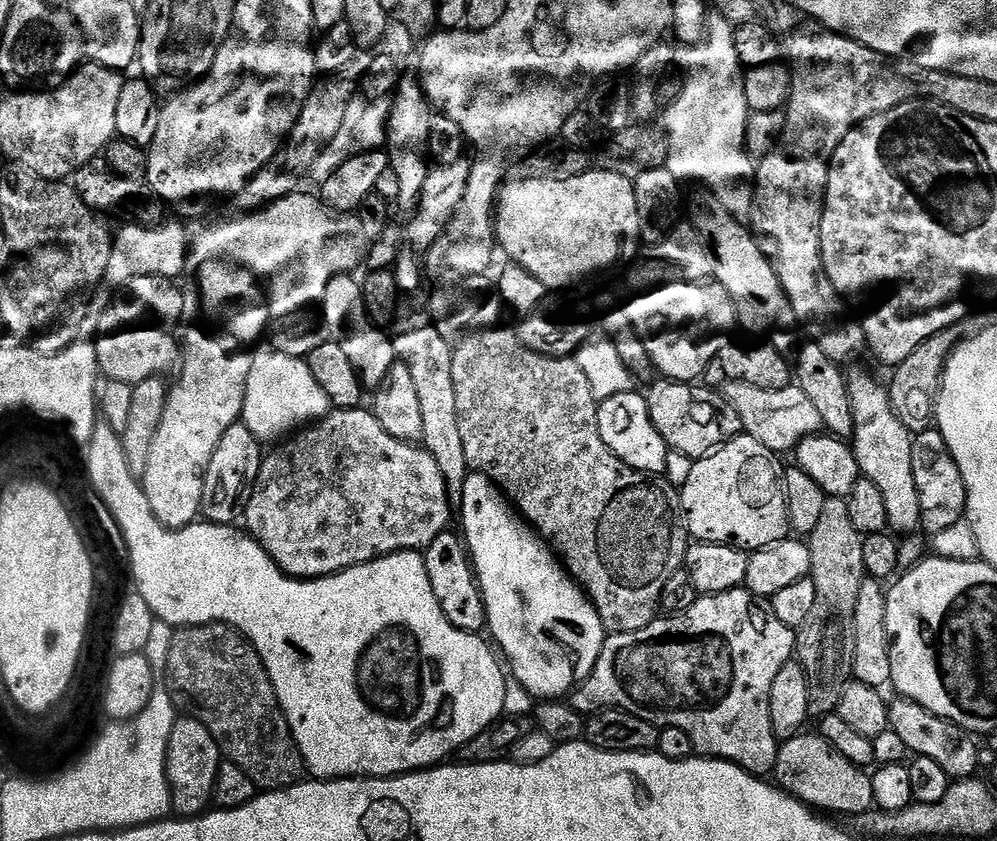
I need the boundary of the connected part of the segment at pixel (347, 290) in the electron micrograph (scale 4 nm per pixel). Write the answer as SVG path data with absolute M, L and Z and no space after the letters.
M345 274L332 278L326 286L326 292L322 301L324 308L324 320L322 324L325 329L331 328L356 328L348 337L339 341L342 350L346 350L346 358L354 366L354 370L360 375L360 382L365 389L375 390L380 387L380 383L386 378L390 366L396 360L396 355L392 349L392 341L387 331L373 326L373 322L368 317L368 311L364 305L364 289L361 281L354 279L351 275Z

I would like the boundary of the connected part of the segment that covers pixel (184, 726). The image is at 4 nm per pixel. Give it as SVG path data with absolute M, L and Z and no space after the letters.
M191 718L177 719L168 743L168 785L172 795L172 812L180 818L191 818L209 811L214 794L214 778L222 763L222 753L216 740L202 726L202 722Z

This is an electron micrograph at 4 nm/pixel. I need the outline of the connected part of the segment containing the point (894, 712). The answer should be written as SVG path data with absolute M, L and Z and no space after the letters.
M903 698L891 701L888 723L891 732L900 735L902 742L906 742L909 753L913 757L921 756L938 762L938 766L942 766L942 770L946 770L946 774L953 781L970 780L977 775L976 767L980 764L980 748L976 745L977 737L967 732L965 728L960 728L949 720L943 720L941 716L930 714L930 710Z

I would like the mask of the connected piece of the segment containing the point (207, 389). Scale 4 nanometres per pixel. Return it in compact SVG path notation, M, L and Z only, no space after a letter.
M196 326L189 327L188 333L182 336L182 355L178 360L180 377L176 385L171 385L166 402L166 414L162 414L162 422L154 446L150 450L150 462L146 466L146 474L142 478L142 487L146 494L146 502L150 502L150 510L154 518L169 530L185 528L187 524L197 523L202 502L202 486L204 475L210 466L210 458L214 458L214 450L218 450L218 442L222 442L222 434L230 430L243 417L244 395L246 394L246 378L250 374L252 356L234 337L227 334L215 336L212 332L199 332Z

